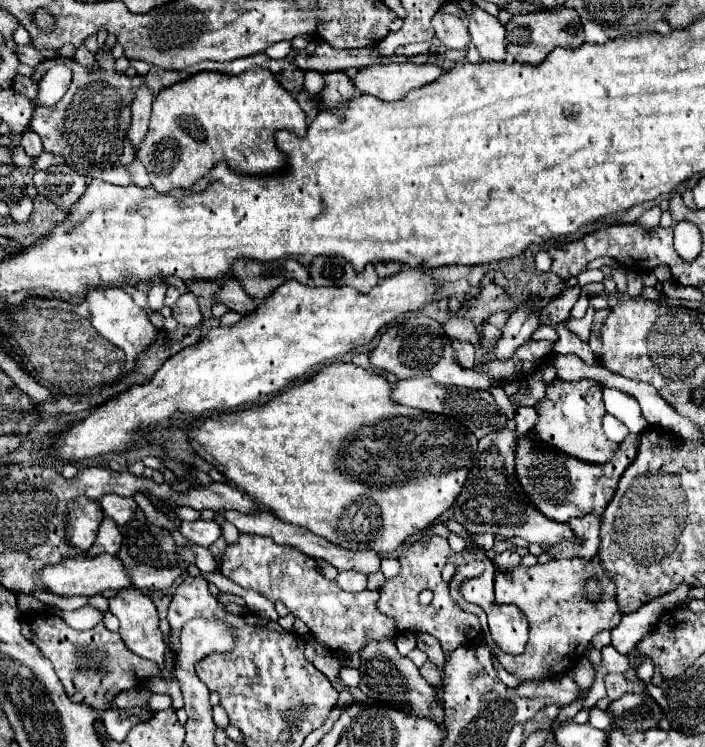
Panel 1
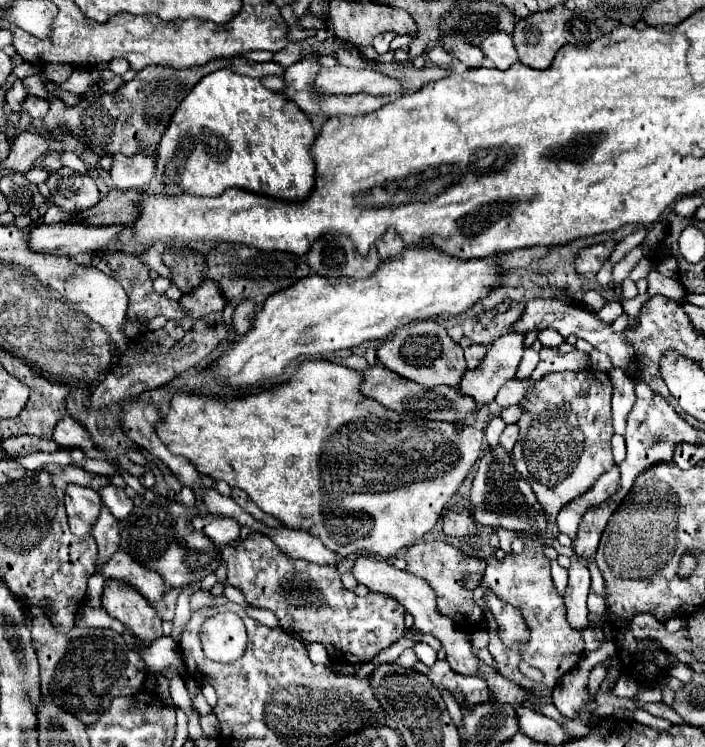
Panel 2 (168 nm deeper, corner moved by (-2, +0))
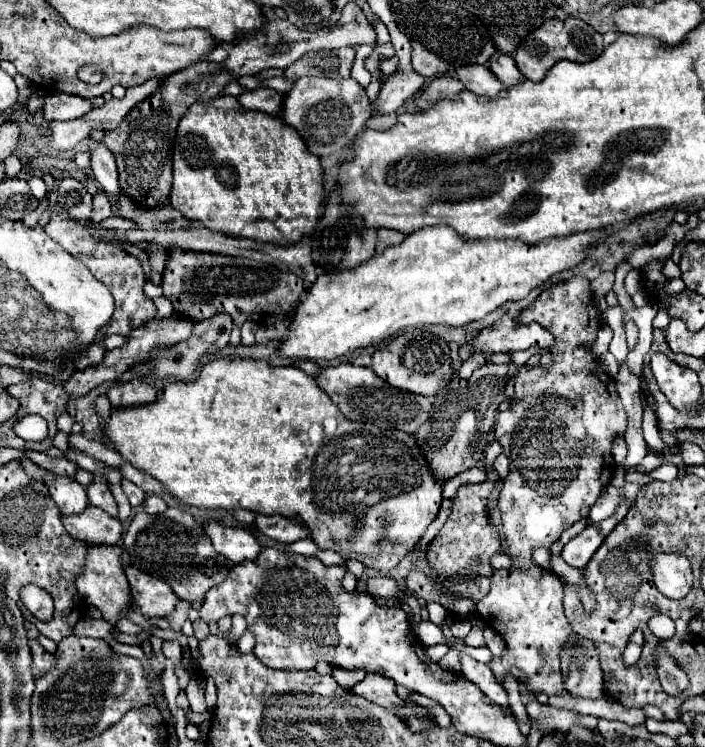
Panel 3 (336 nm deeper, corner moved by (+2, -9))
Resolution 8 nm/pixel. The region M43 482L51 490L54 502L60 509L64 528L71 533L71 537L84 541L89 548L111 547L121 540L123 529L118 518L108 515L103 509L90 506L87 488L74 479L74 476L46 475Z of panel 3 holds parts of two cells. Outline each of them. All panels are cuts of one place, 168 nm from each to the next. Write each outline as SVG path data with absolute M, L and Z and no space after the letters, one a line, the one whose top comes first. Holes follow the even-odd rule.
M46 475L43 482L47 485L48 490L51 490L61 516L83 514L90 506L87 488L74 479L74 476Z
M89 506L83 514L76 516L62 516L62 521L71 537L84 541L89 548L111 547L123 537L118 518L98 507Z

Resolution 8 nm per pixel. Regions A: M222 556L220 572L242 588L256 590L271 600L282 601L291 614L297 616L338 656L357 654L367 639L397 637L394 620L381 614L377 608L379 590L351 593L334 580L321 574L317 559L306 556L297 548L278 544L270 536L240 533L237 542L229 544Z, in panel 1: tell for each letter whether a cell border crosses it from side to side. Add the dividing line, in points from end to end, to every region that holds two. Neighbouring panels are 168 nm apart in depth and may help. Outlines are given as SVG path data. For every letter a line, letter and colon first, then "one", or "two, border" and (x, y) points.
A: one

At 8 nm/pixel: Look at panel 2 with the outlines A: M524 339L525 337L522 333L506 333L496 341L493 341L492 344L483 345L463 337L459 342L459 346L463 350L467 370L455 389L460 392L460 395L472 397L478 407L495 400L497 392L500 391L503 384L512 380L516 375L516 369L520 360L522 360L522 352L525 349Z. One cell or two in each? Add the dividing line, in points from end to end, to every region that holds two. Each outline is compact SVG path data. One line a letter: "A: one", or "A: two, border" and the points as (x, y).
A: two, border (487, 345), (485, 356), (477, 366), (467, 369)

